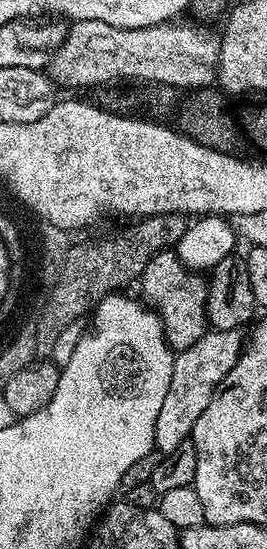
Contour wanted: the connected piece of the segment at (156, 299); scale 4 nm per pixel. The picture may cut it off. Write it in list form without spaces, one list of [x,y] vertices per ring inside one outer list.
[[[173,249],[161,250],[152,256],[148,268],[144,268],[140,279],[142,294],[140,298],[145,305],[158,311],[162,321],[166,343],[177,352],[192,348],[208,332],[206,301],[208,300],[207,279],[201,273],[192,271],[178,259]]]

